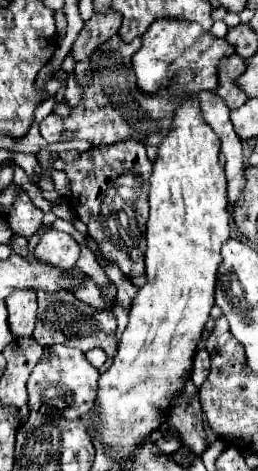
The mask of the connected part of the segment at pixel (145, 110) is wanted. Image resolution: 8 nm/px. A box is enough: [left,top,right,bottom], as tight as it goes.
[64,35,172,147]

